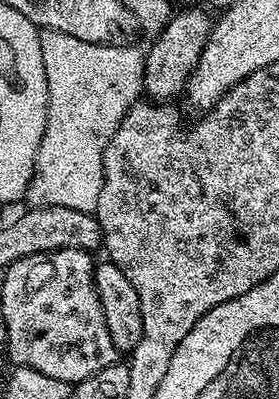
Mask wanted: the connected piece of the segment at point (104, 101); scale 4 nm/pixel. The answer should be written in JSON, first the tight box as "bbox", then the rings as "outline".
{"bbox":[24,28,146,213],"outline":[[[47,28],[42,32],[40,54],[44,54],[44,74],[48,78],[48,110],[44,138],[40,138],[40,150],[34,163],[34,176],[24,197],[29,207],[72,206],[72,210],[92,213],[96,210],[104,182],[104,150],[112,134],[116,134],[124,114],[128,114],[133,104],[139,103],[144,92],[146,53],[126,43],[130,42],[93,44],[80,42],[80,38],[72,38],[72,34],[60,34],[60,30]]]}

